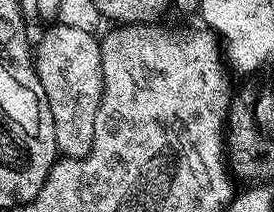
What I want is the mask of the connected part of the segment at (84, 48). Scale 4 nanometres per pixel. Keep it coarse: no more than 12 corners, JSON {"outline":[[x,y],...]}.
{"outline":[[61,23],[37,45],[58,154],[89,151],[101,49]]}

